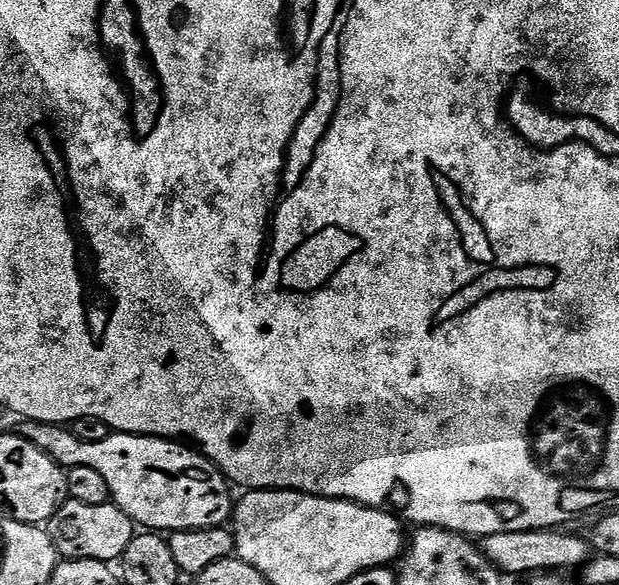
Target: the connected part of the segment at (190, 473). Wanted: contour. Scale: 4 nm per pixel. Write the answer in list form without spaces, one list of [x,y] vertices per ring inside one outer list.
[[[22,421],[19,424],[17,434],[48,453],[63,469],[80,465],[97,469],[104,476],[113,503],[139,528],[173,533],[221,527],[231,522],[235,505],[235,500],[230,499],[231,484],[217,465],[193,446],[155,439],[153,435],[121,433],[111,433],[104,441],[80,441],[80,437],[56,423]]]

